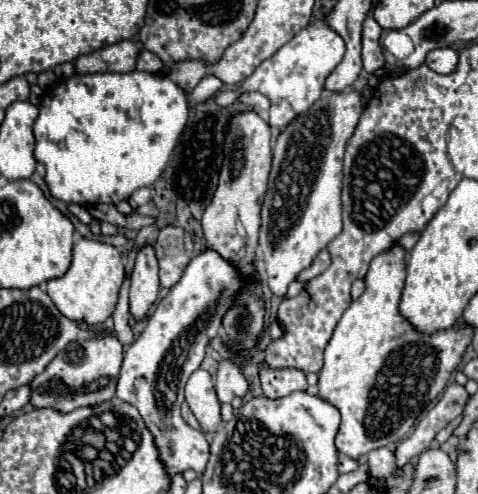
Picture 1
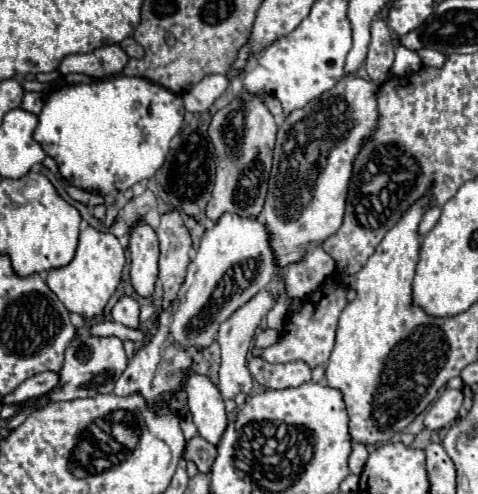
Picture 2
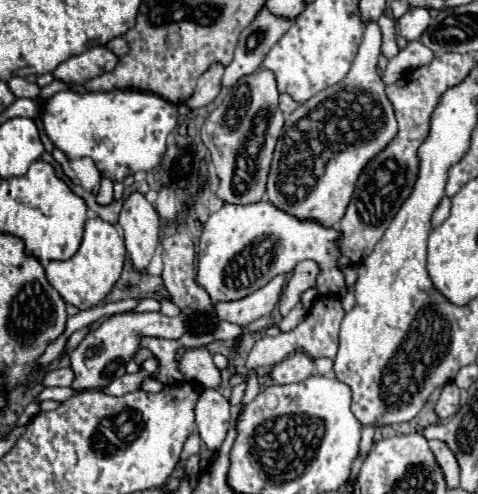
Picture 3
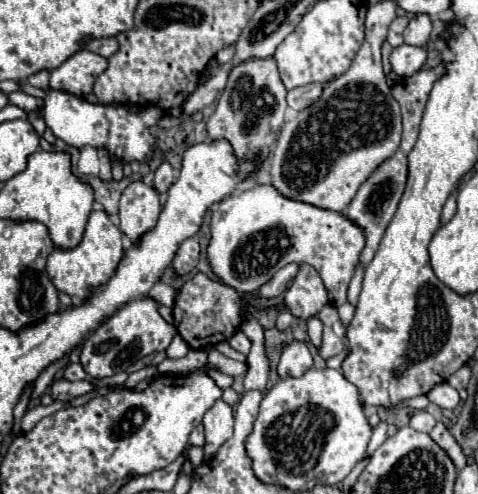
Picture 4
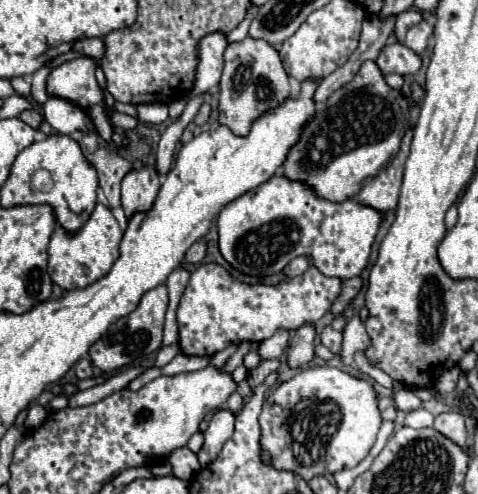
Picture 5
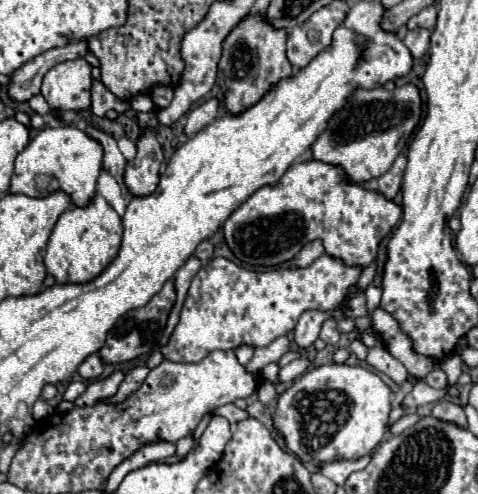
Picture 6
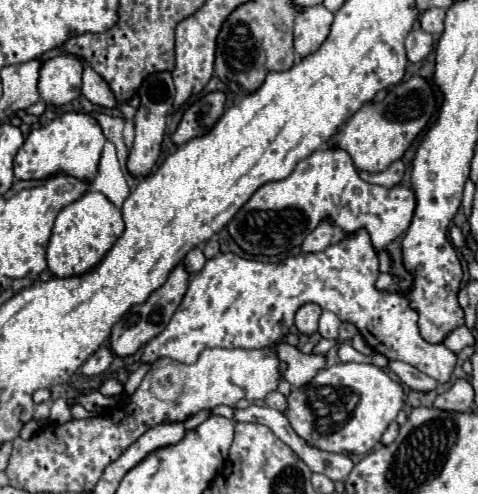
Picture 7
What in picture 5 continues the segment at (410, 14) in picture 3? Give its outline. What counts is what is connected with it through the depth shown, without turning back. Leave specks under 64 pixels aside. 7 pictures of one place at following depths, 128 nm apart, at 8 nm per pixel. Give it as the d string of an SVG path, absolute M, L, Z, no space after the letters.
M420 22L420 24L416 24L416 26L412 26L408 30L404 44L410 50L414 50L416 54L422 54L426 50L426 46L428 46L428 38L430 36L432 36L432 26L428 22Z

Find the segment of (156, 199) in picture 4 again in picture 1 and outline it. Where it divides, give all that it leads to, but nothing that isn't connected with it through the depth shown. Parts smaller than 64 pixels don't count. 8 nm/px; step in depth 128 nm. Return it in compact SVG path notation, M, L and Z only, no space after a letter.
M150 244L138 248L136 264L132 270L132 284L130 284L130 312L140 322L148 316L152 304L158 298L158 262L154 248Z

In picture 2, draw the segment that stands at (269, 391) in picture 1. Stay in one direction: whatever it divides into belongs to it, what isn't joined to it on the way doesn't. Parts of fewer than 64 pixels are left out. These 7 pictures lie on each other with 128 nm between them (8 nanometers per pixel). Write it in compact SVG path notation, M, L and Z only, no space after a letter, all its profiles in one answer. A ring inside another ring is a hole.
M270 328L260 332L255 338L255 346L257 348L267 348L267 345L276 343L280 338L280 333ZM252 358L248 362L248 368L250 368L252 378L258 384L272 388L272 390L294 388L294 386L300 386L300 384L312 380L312 370L302 360L294 360L294 362L286 362L286 364L268 364L260 358Z

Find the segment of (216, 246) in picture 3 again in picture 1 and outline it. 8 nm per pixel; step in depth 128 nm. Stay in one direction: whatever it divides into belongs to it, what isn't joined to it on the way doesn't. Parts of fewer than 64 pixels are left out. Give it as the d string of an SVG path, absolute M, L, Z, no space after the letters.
M206 248L190 260L180 282L170 288L168 296L156 306L144 332L130 344L128 354L124 354L116 396L138 408L154 434L160 460L168 468L170 476L188 468L202 474L210 458L210 444L206 436L188 426L180 416L184 384L204 358L204 350L208 346L206 326L222 326L226 310L232 308L246 282L248 280L240 276L238 268L230 260L224 260L216 250Z

